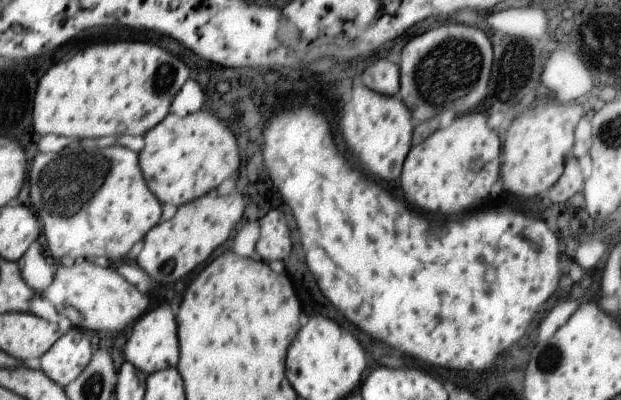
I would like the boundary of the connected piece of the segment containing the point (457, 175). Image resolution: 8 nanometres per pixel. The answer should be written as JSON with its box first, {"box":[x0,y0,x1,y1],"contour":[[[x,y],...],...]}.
{"box":[399,114,499,216],"contour":[[[463,114],[407,152],[405,172],[401,172],[399,180],[401,192],[417,210],[439,216],[463,214],[487,196],[491,184],[497,180],[499,148],[499,138],[487,128],[483,114]]]}

